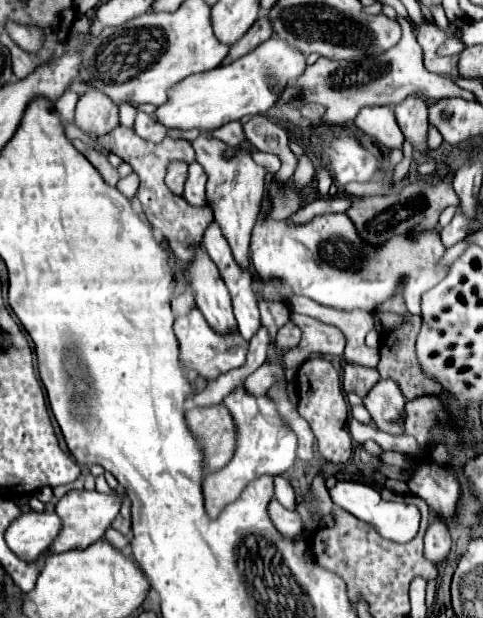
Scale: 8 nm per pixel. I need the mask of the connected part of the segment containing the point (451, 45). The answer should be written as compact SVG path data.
M449 37L447 41L445 41L445 45L437 51L439 55L453 55L453 54L460 54L461 51L465 49L465 45L455 39L455 37Z

